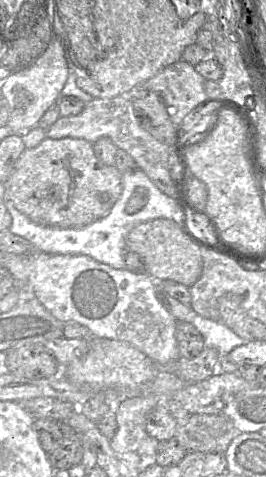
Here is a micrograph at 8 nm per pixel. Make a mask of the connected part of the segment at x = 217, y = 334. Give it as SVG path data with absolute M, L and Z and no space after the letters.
M197 314L192 324L203 336L205 348L213 348L218 351L218 372L238 372L239 366L230 362L228 355L234 348L244 345L247 341L221 321L207 319Z

